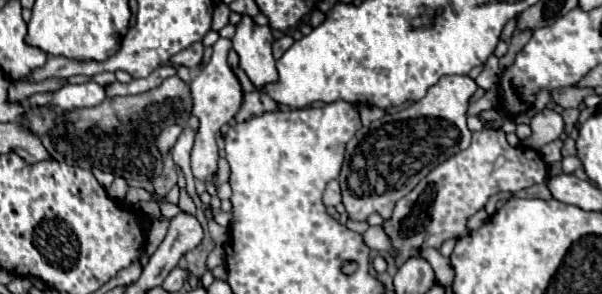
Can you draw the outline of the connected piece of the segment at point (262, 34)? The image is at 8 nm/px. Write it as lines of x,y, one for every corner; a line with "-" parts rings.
243,16
233,36
233,48
239,54
239,66
245,70
257,90
279,80
275,58
271,54
273,34
269,26
257,26
249,16

